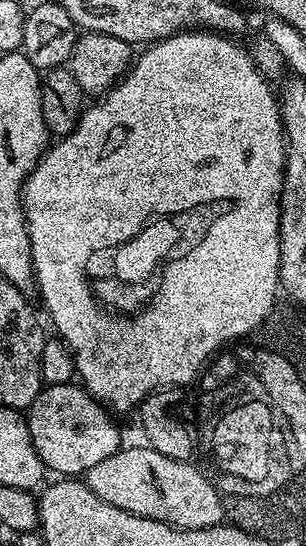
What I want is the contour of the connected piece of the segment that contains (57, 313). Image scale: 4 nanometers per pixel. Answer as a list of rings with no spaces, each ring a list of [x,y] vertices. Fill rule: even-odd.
[[[185,29],[179,34],[174,34],[168,38],[154,42],[147,49],[135,56],[134,62],[128,68],[124,78],[111,87],[106,94],[99,96],[96,103],[87,108],[80,116],[78,125],[68,135],[57,138],[45,150],[44,156],[37,161],[36,168],[30,172],[28,179],[24,183],[22,198],[24,201],[24,220],[28,226],[28,236],[30,237],[30,249],[32,250],[32,274],[34,276],[34,287],[40,290],[40,299],[44,302],[44,307],[48,310],[48,315],[52,318],[52,323],[56,326],[55,334],[63,339],[68,350],[72,352],[72,361],[76,365],[76,375],[79,382],[87,387],[89,393],[101,403],[111,405],[117,412],[135,412],[143,399],[152,394],[153,391],[161,389],[176,389],[179,383],[188,383],[201,374],[202,368],[225,346],[227,339],[240,341],[243,335],[248,335],[261,328],[265,319],[277,306],[276,291],[281,290],[280,285],[280,194],[284,188],[284,156],[286,154],[286,140],[284,137],[284,123],[280,120],[280,105],[277,92],[273,84],[265,79],[251,59],[247,50],[240,47],[235,38],[224,33],[213,33],[208,29]]]

